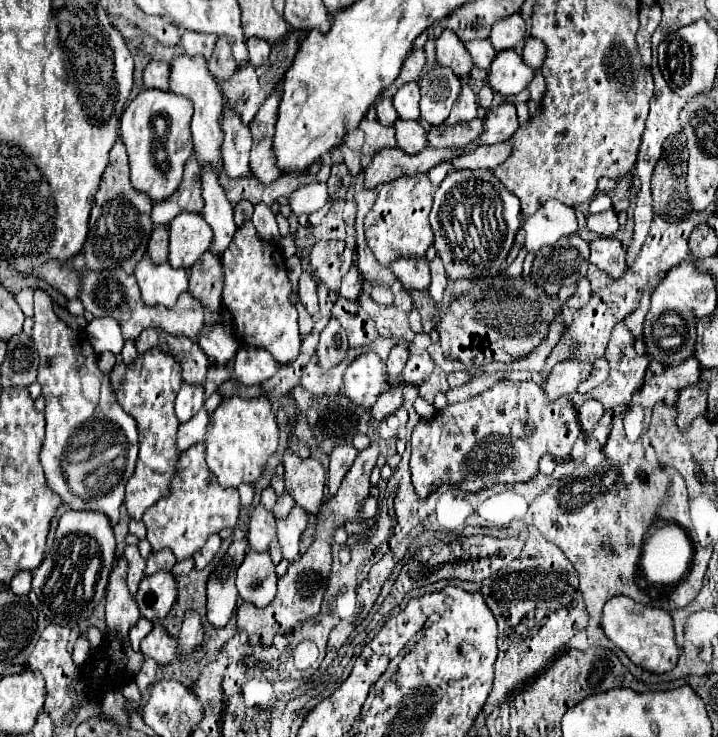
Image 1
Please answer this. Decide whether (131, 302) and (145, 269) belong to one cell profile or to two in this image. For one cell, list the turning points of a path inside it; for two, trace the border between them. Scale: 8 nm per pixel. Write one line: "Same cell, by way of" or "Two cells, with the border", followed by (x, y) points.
Two cells, with the border (133, 274), (140, 287), (144, 304), (163, 304), (168, 308), (173, 308), (178, 296), (182, 292), (188, 291)

